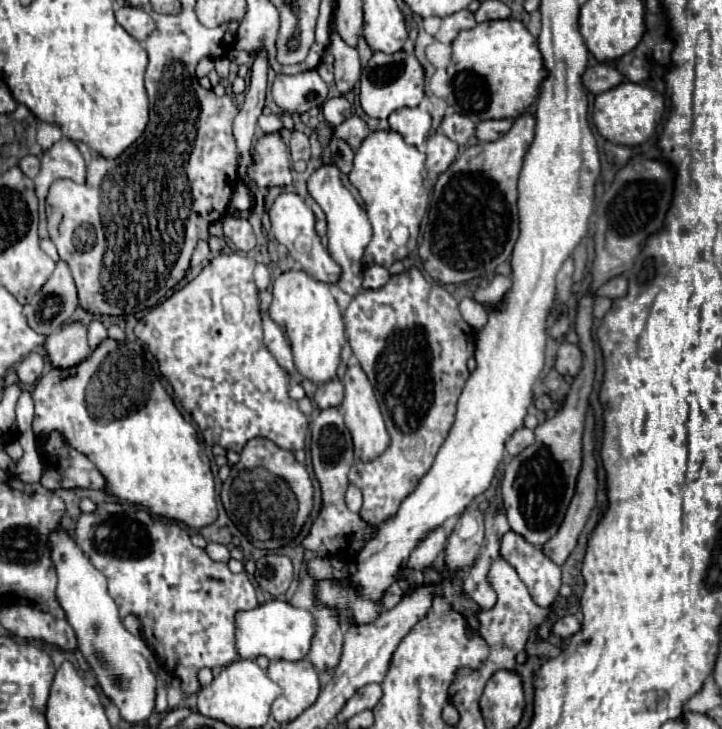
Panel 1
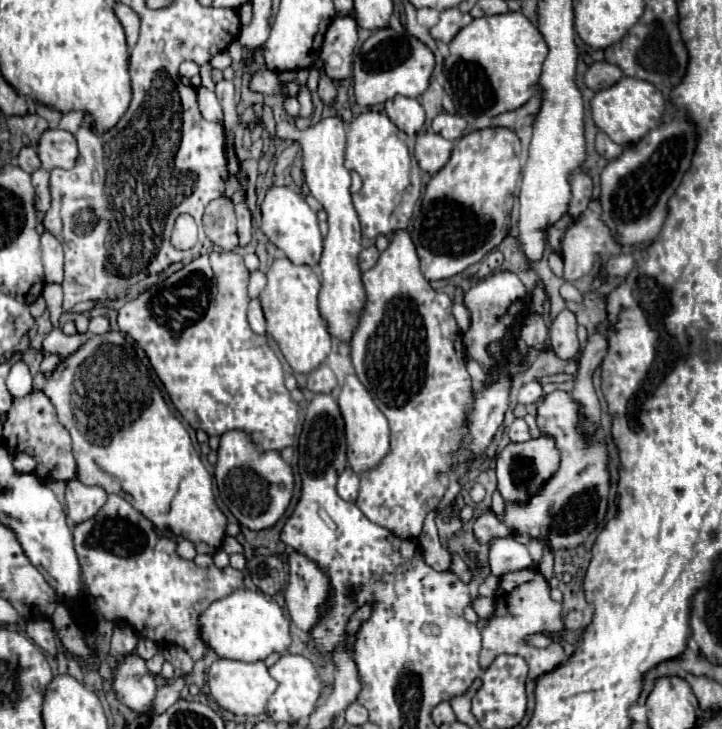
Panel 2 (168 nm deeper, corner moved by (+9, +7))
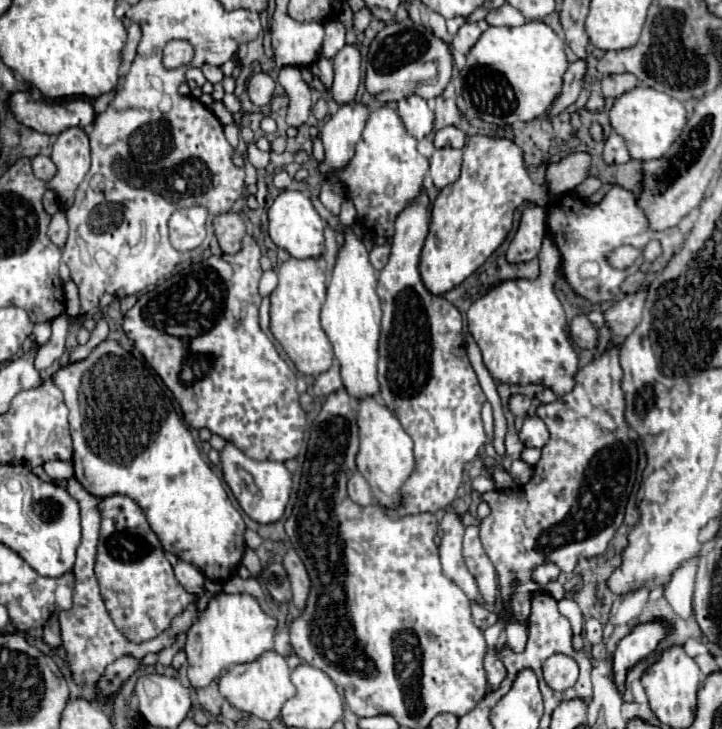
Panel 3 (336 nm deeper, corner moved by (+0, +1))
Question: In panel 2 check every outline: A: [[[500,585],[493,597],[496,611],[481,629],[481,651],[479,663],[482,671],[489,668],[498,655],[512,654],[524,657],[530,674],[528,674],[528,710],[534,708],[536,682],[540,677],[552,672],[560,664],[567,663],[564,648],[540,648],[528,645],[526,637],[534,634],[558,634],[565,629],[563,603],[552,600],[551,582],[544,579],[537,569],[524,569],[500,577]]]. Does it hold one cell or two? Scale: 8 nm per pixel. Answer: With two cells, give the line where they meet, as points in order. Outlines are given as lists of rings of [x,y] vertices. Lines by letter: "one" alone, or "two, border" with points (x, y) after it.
A: one

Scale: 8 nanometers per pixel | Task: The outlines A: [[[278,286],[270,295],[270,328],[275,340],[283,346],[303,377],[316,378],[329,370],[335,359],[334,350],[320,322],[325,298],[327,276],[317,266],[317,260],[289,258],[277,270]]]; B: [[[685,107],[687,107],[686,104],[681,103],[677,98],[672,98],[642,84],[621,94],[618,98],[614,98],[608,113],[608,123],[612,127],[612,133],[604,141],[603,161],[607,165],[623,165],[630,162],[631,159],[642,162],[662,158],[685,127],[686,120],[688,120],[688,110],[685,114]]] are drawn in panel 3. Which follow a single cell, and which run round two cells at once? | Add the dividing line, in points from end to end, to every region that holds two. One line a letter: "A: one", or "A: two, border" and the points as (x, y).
A: one
B: two, border (612, 131), (622, 138), (628, 154), (632, 158)

